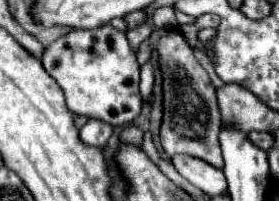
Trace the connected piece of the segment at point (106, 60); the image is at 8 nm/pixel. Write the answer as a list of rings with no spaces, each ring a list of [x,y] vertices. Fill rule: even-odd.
[[[112,26],[96,28],[94,32],[68,32],[44,48],[40,62],[62,88],[66,108],[74,116],[124,126],[140,114],[140,66],[124,32]]]

